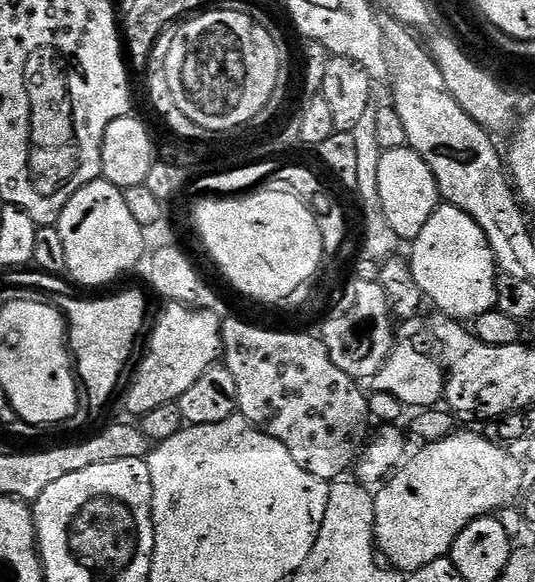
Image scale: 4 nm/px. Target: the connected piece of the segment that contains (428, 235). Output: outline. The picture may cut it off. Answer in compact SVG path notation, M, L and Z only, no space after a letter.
M440 204L413 239L410 268L424 299L439 309L440 315L456 320L474 320L497 306L497 267L485 232L461 208Z

